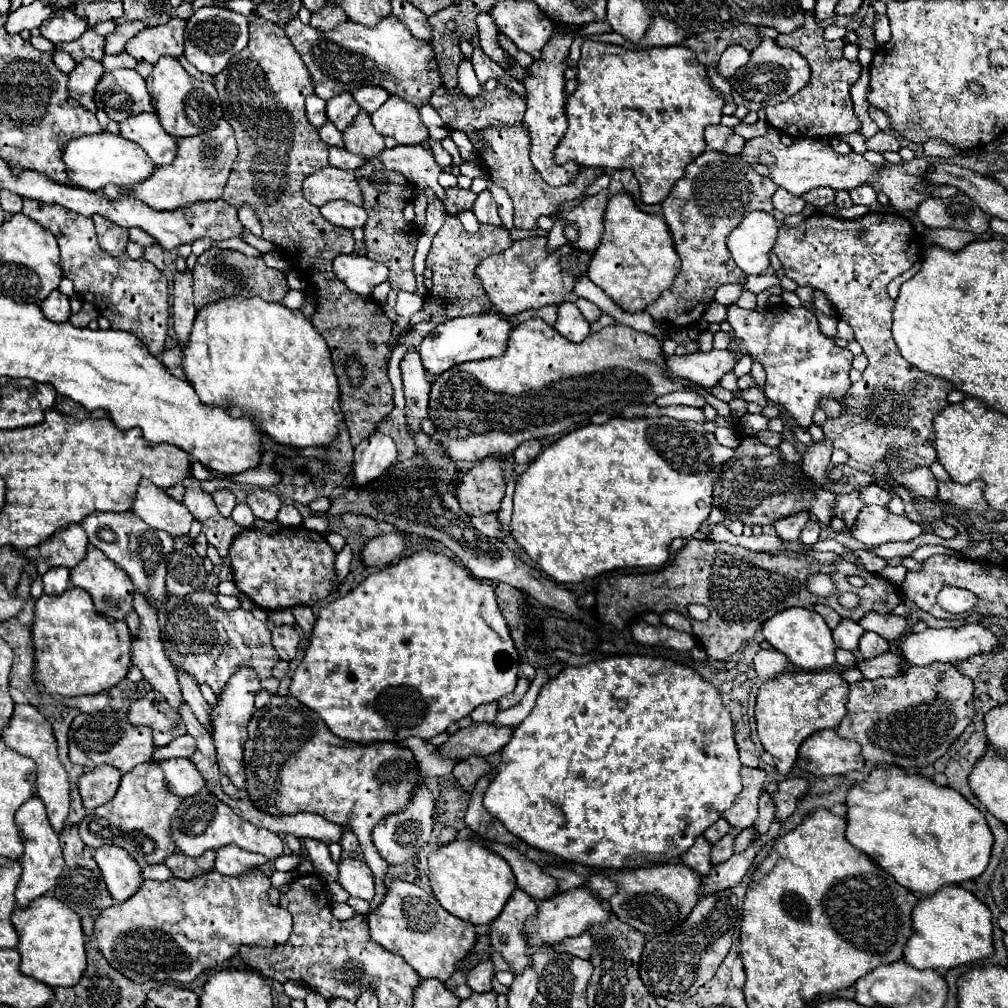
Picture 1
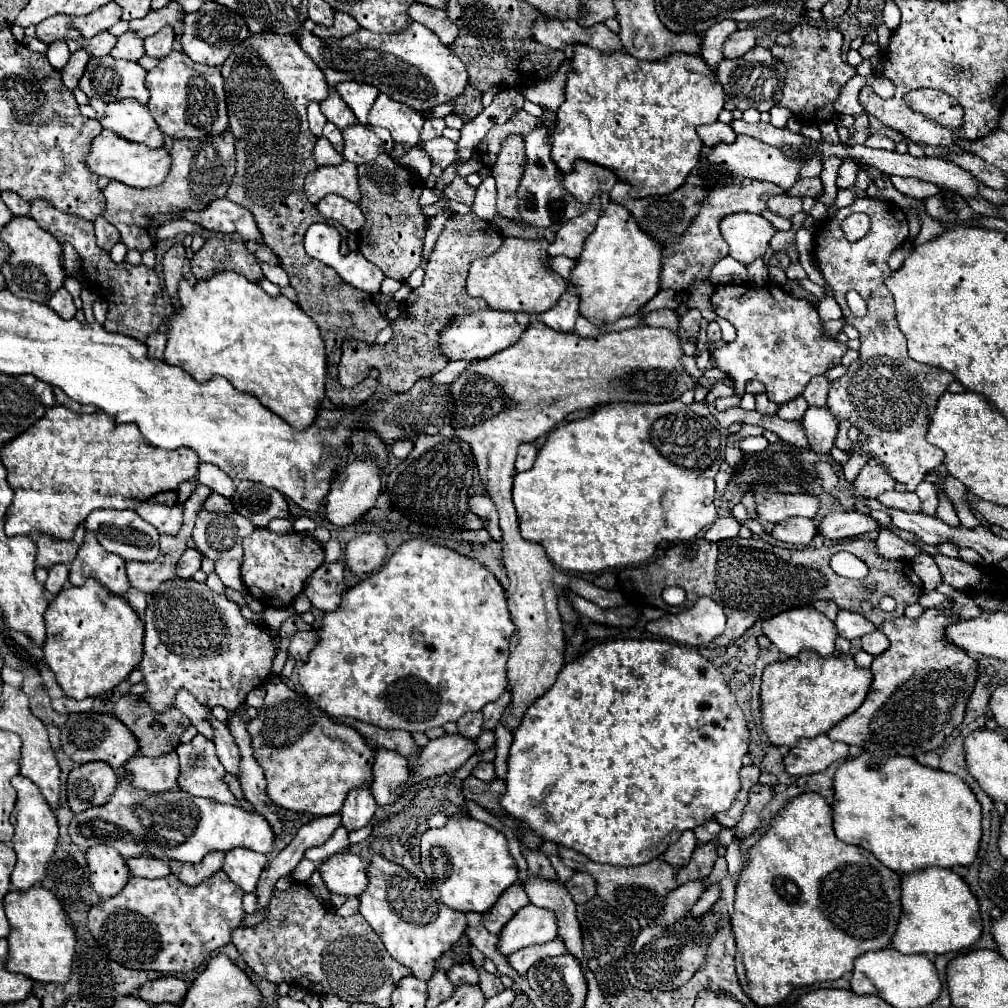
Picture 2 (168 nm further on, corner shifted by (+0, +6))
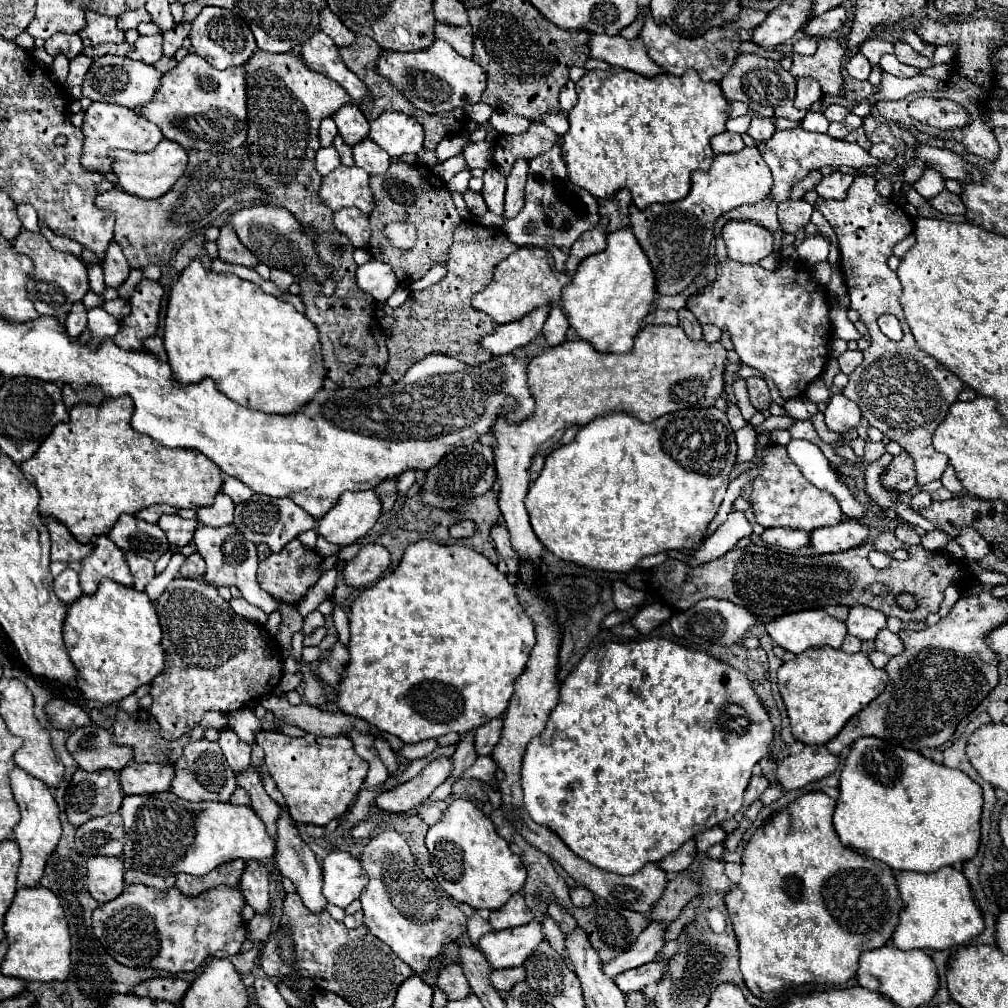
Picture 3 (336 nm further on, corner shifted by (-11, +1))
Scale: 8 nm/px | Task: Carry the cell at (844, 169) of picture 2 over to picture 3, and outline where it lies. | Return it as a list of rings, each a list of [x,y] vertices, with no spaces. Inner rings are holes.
[[[833,172],[831,176],[823,176],[821,184],[815,188],[819,198],[825,200],[843,200],[847,198],[847,190],[853,184],[853,176],[843,172]]]

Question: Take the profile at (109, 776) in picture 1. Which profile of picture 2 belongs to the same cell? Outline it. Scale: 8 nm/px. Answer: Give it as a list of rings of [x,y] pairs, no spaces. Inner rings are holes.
[[[102,763],[76,765],[66,781],[66,799],[72,813],[82,813],[90,807],[98,807],[110,801],[116,791],[118,775],[116,771]]]

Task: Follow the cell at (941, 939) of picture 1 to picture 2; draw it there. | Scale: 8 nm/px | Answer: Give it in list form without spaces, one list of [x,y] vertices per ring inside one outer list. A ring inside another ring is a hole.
[[[928,867],[916,873],[902,875],[902,915],[896,927],[896,937],[892,937],[892,947],[900,953],[924,953],[942,955],[950,951],[960,951],[976,943],[982,935],[982,919],[976,897],[970,893],[968,885],[952,869]]]

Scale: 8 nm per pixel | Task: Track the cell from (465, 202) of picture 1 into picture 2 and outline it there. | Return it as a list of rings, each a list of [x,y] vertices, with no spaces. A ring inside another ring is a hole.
[[[456,177],[450,185],[444,187],[444,195],[452,201],[458,201],[458,203],[464,203],[464,205],[472,205],[472,199],[474,199],[474,187],[470,187],[466,183],[464,177]]]

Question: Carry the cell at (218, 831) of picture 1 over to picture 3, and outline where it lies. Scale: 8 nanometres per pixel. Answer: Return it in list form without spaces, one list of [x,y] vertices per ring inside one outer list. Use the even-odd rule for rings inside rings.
[[[171,792],[145,794],[145,796],[125,796],[121,804],[121,816],[127,830],[127,846],[123,860],[131,862],[131,868],[167,876],[187,872],[193,876],[205,876],[219,864],[231,860],[267,860],[273,858],[275,842],[267,834],[263,820],[255,814],[251,806],[237,806],[231,802],[187,802]]]

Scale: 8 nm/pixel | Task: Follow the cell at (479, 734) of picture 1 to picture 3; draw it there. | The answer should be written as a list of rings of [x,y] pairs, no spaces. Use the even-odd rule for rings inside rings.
[[[439,756],[433,762],[429,762],[415,778],[409,782],[403,782],[395,786],[393,790],[383,790],[375,806],[387,810],[387,812],[407,812],[413,806],[421,804],[439,784],[443,784],[451,776],[451,764],[453,760],[449,756]]]

